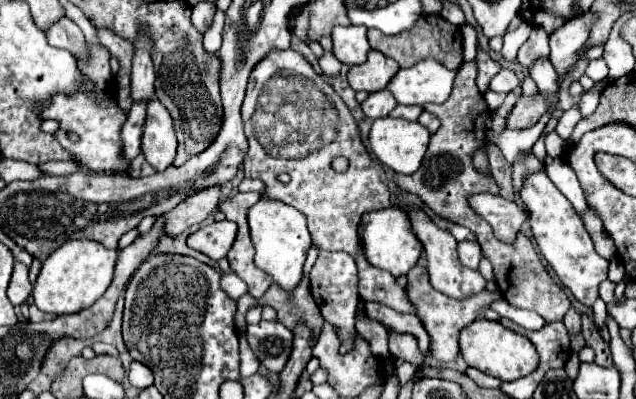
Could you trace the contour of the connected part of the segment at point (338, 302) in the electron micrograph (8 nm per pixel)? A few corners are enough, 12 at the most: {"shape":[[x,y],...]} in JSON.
{"shape":[[321,251],[311,295],[337,327],[339,353],[355,347],[357,265]]}

